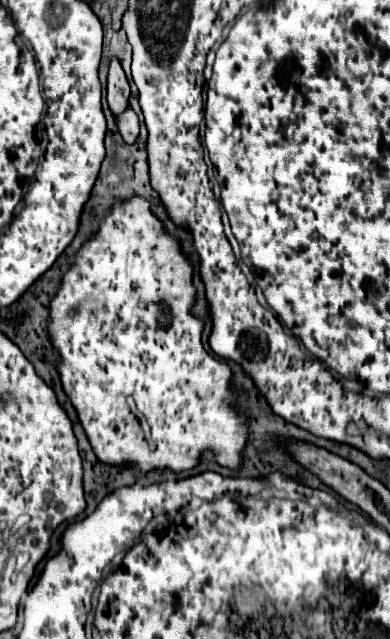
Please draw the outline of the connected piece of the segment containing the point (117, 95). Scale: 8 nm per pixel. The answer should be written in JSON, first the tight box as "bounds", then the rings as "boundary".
{"bounds":[106,58,130,116],"boundary":[[[118,58],[110,60],[106,90],[108,90],[108,106],[110,106],[112,114],[118,116],[128,106],[128,98],[130,98],[130,86],[128,86],[126,74],[124,74]]]}

